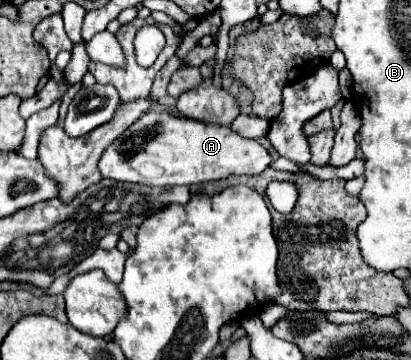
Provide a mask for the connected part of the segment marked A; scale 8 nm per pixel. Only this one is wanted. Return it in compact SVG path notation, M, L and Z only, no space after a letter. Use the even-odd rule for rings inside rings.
M148 110L126 130L126 134L108 146L106 154L102 154L98 162L98 168L104 178L118 182L146 186L192 186L210 180L226 180L234 174L260 174L270 166L270 162L270 152L258 140L248 140L230 126L172 116L164 110ZM140 132L142 140L130 140Z

